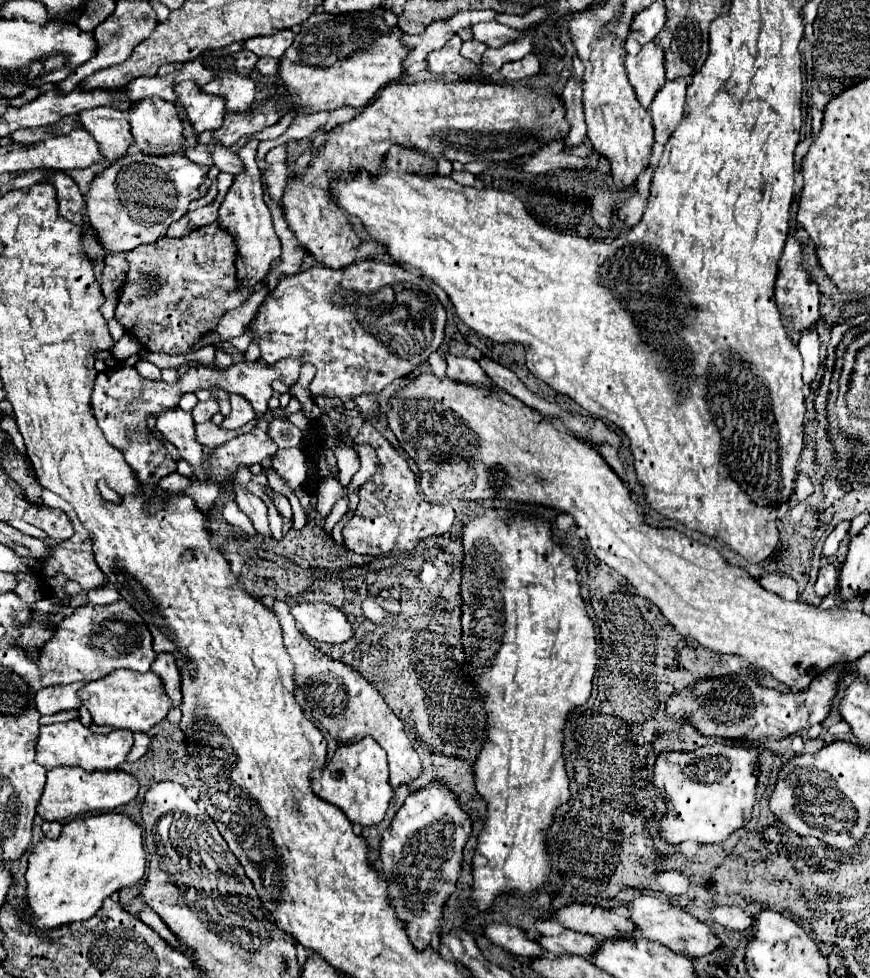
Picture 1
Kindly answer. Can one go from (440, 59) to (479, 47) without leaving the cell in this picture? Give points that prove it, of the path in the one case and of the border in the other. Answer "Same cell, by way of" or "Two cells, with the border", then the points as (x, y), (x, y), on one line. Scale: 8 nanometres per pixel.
Two cells, with the border (464, 42), (461, 48), (462, 55), (464, 57), (467, 57), (469, 60), (472, 60), (473, 62), (481, 64)

